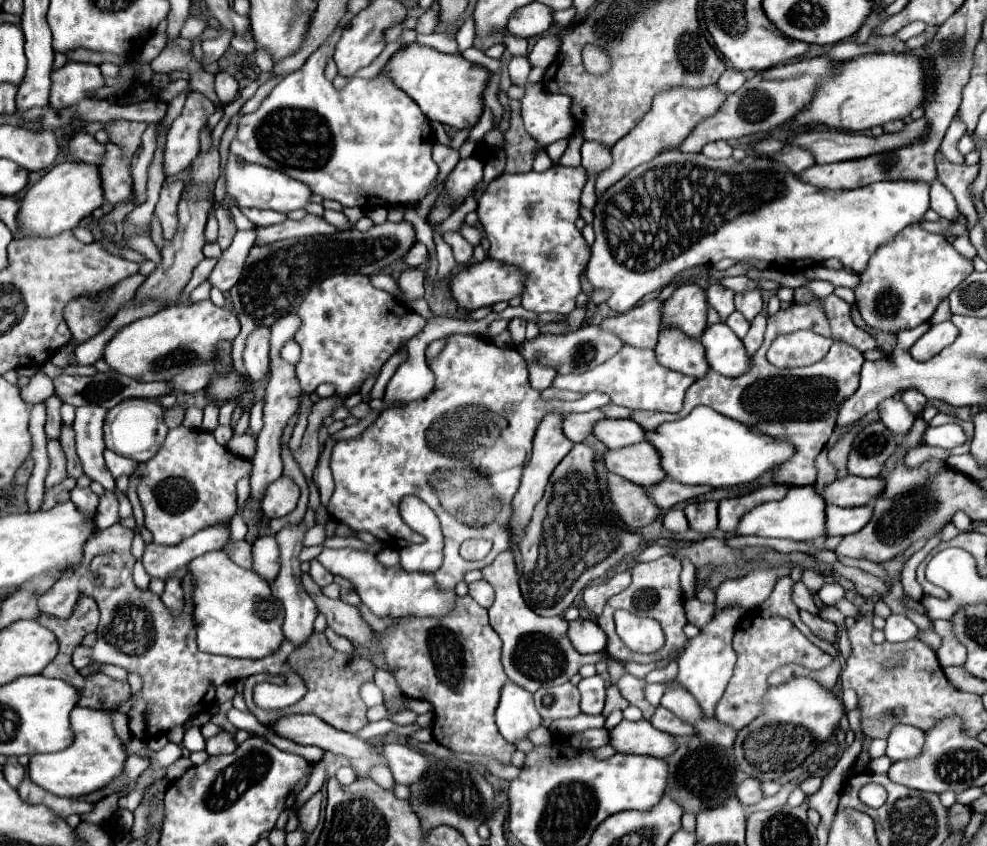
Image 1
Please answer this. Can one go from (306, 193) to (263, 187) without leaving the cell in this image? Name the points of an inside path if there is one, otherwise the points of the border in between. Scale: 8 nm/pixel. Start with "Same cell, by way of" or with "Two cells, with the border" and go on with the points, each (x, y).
Same cell, by way of (268, 186)

